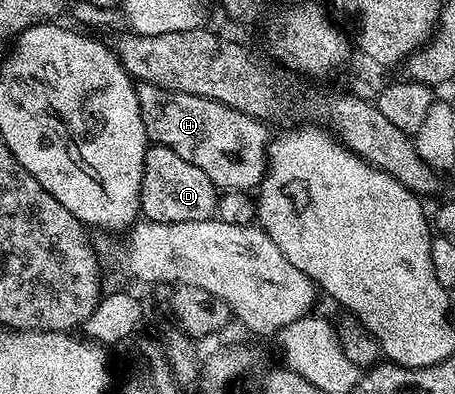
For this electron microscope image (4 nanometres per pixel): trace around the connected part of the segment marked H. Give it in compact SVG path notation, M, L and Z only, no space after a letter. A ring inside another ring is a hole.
M140 83L136 91L145 137L152 145L171 148L187 164L207 172L218 191L253 192L260 187L269 168L271 133L266 123L215 100L164 90L155 84Z

